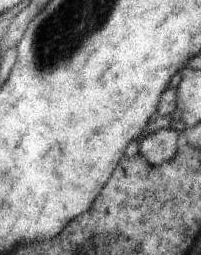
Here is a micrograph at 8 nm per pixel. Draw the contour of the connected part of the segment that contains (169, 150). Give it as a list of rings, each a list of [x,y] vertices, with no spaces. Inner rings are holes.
[[[159,130],[141,138],[139,155],[150,165],[163,166],[175,156],[182,142],[182,134],[177,130]]]

